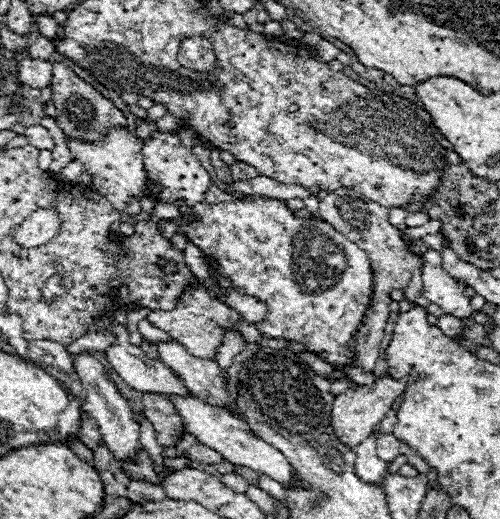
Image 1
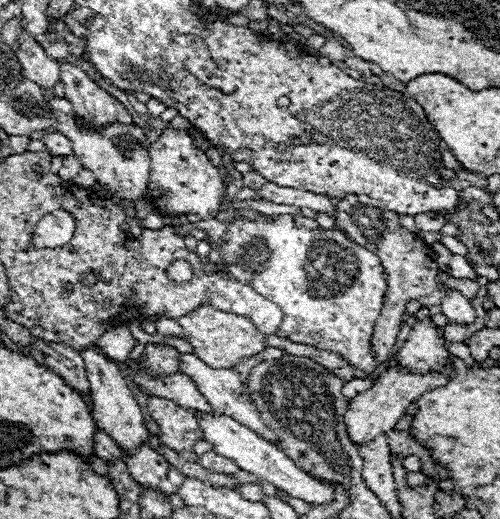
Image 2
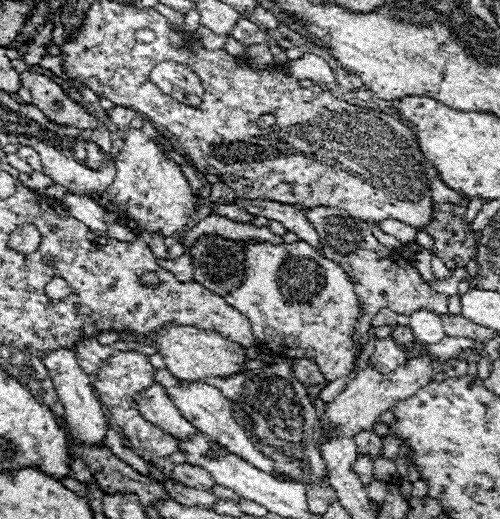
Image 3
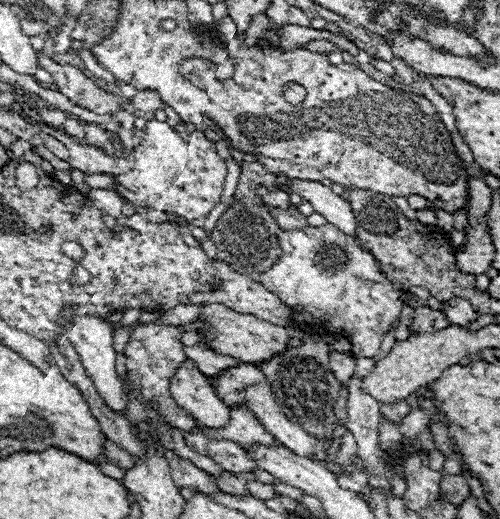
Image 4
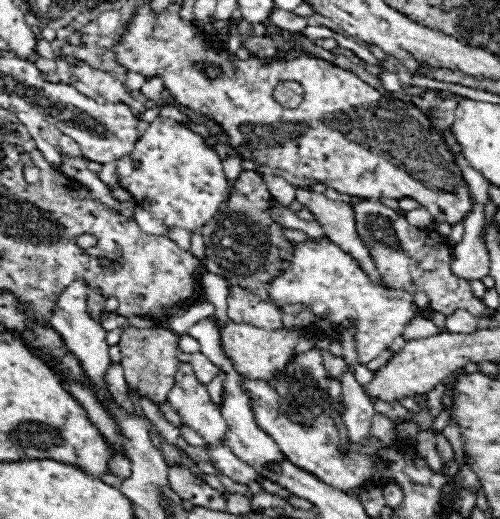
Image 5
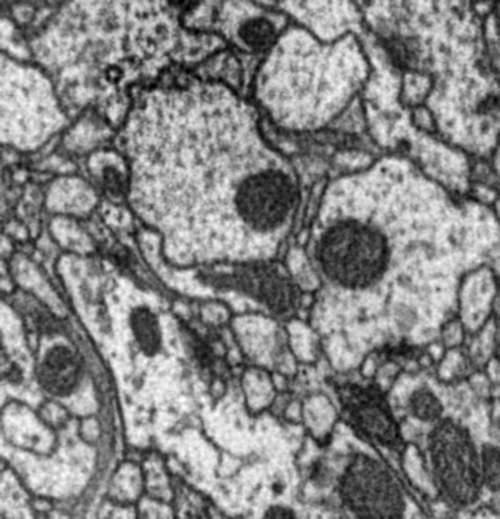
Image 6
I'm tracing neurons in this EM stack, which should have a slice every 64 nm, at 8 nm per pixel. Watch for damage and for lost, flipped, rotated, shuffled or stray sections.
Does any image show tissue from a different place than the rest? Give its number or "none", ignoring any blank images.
6

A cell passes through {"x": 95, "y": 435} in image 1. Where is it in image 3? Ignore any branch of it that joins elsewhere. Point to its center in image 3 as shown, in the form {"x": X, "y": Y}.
{"x": 79, "y": 471}

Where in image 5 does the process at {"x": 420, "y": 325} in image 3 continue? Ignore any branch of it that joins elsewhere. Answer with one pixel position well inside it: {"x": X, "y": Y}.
{"x": 462, "y": 322}

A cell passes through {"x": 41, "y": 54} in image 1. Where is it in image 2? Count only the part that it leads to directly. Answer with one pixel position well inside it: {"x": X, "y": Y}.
{"x": 60, "y": 50}

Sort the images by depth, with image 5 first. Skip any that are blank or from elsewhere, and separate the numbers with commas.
5, 4, 3, 2, 1

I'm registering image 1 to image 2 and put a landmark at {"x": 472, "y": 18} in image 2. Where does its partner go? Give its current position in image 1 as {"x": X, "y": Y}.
{"x": 481, "y": 24}

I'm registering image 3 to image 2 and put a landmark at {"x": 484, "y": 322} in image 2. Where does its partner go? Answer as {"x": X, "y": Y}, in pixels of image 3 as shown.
{"x": 451, "y": 330}

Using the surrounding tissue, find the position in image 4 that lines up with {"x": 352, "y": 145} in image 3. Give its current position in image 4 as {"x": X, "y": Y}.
{"x": 381, "y": 123}

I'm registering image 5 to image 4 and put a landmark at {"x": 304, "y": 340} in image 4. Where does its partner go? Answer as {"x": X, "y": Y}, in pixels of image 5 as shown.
{"x": 300, "y": 347}

